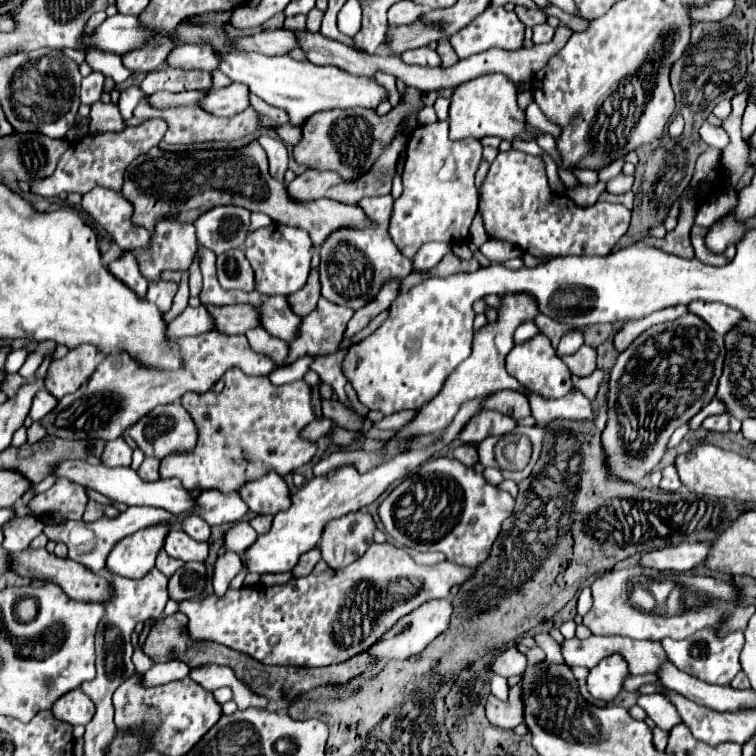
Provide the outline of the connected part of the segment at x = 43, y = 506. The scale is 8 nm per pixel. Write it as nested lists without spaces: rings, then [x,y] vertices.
[[[57,479],[55,487],[47,489],[45,493],[35,495],[29,501],[29,509],[35,515],[59,511],[65,515],[65,519],[79,521],[83,515],[83,505],[87,505],[87,501],[89,501],[89,497],[85,493],[85,487],[75,485],[67,479]]]

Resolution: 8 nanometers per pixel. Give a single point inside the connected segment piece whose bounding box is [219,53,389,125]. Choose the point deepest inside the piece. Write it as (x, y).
(301, 89)

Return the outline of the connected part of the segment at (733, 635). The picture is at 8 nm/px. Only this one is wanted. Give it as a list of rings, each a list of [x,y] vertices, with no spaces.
[[[705,627],[701,631],[695,631],[693,635],[675,641],[665,637],[661,641],[663,651],[667,655],[667,659],[681,671],[691,673],[693,677],[699,677],[701,681],[713,681],[717,685],[729,685],[733,681],[733,677],[741,671],[741,663],[739,663],[739,653],[743,649],[743,631],[735,629],[731,633],[727,633],[725,637],[717,635],[717,627]]]

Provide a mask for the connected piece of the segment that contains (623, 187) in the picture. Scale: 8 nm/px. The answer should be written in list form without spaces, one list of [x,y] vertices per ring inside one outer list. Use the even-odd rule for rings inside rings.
[[[617,175],[615,179],[611,179],[605,187],[607,193],[615,193],[615,195],[621,195],[625,191],[631,191],[631,185],[633,185],[633,175]]]

